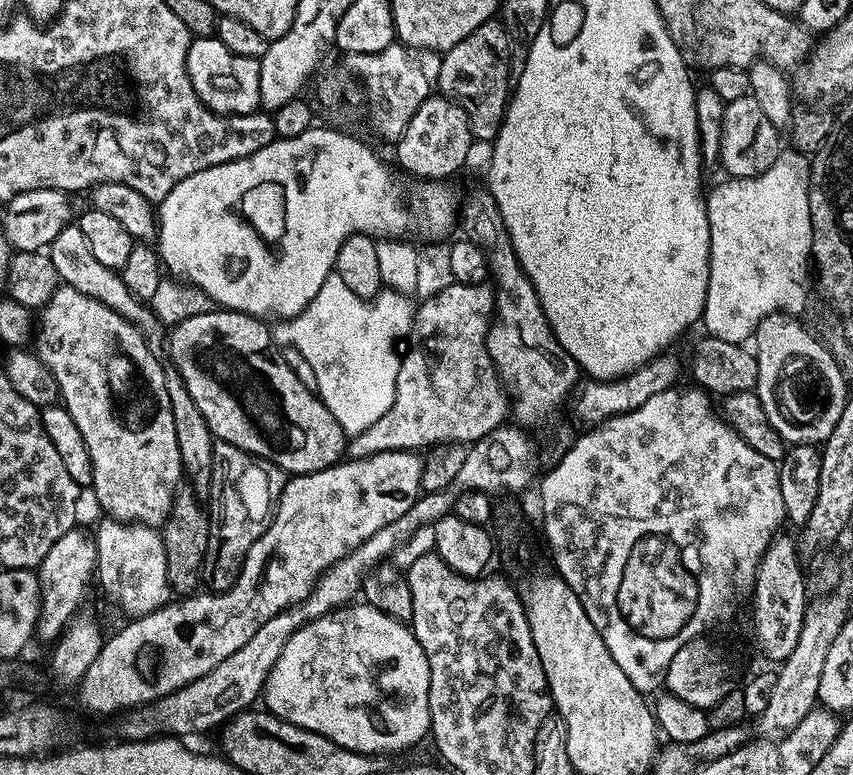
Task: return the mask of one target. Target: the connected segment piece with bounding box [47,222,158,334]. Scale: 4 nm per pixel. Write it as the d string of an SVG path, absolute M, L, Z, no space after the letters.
M79 223L67 224L62 234L54 238L54 242L47 249L47 254L54 262L57 277L63 283L69 284L74 290L82 290L82 294L90 298L98 298L98 302L122 314L122 318L126 318L145 334L151 334L155 328L158 328L158 321L152 309L145 301L139 300L126 288L126 282L120 276L119 271L102 266L102 262L94 258L94 254L90 251L90 242L86 242L86 234L82 234Z

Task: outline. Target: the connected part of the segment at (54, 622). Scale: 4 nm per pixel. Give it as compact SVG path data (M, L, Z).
M79 527L71 528L54 546L50 546L50 554L41 562L38 575L40 577L40 617L36 623L35 639L55 641L60 633L74 619L88 587L94 584L96 576L96 541L91 535L80 532Z

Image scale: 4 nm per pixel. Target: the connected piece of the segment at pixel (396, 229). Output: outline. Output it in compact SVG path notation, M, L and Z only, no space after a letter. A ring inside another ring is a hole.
M313 126L302 134L298 134L298 138L271 140L253 156L238 158L218 166L210 166L206 170L198 170L182 178L182 182L178 182L178 186L174 186L174 190L170 190L170 194L166 194L166 198L158 204L158 255L161 265L167 271L169 268L172 271L169 273L173 277L183 277L188 284L200 288L207 294L211 303L221 309L230 312L245 312L248 316L257 318L273 316L273 321L279 322L289 316L297 316L312 301L314 294L322 290L322 282L326 282L326 278L333 275L342 242L346 242L346 238L350 238L355 232L362 232L373 238L412 238L412 235L416 235L425 236L428 240L436 240L439 236L446 235L452 227L457 227L458 196L456 200L455 194L452 193L451 183L417 179L408 188L408 201L404 201L403 186L396 184L395 174L380 161L379 154L370 145L363 144L356 136L347 136L346 133L339 132L339 130L344 131L339 127L328 127L332 128Z

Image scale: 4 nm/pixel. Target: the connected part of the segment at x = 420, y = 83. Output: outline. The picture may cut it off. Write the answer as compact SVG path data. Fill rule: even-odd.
M394 42L386 46L386 50L378 50L374 54L351 54L347 57L347 67L362 81L367 103L372 104L372 124L389 142L399 140L410 126L410 118L418 114L418 106L433 95L434 84L428 81L424 68L412 56L405 45Z

